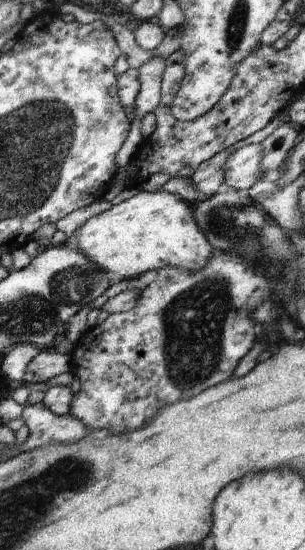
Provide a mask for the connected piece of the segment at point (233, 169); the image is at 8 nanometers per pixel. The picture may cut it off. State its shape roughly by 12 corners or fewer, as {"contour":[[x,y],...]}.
{"contour":[[262,142],[239,148],[227,161],[225,182],[248,190],[269,178]]}

